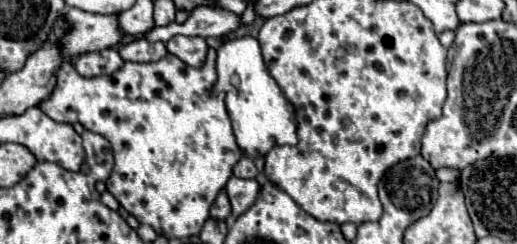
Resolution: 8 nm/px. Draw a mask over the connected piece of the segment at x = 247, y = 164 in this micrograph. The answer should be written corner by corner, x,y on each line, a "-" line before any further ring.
242,156
240,162
234,166
234,176
246,178
246,180
258,178
258,170
256,170
256,166
254,166
254,160
248,158
248,156

